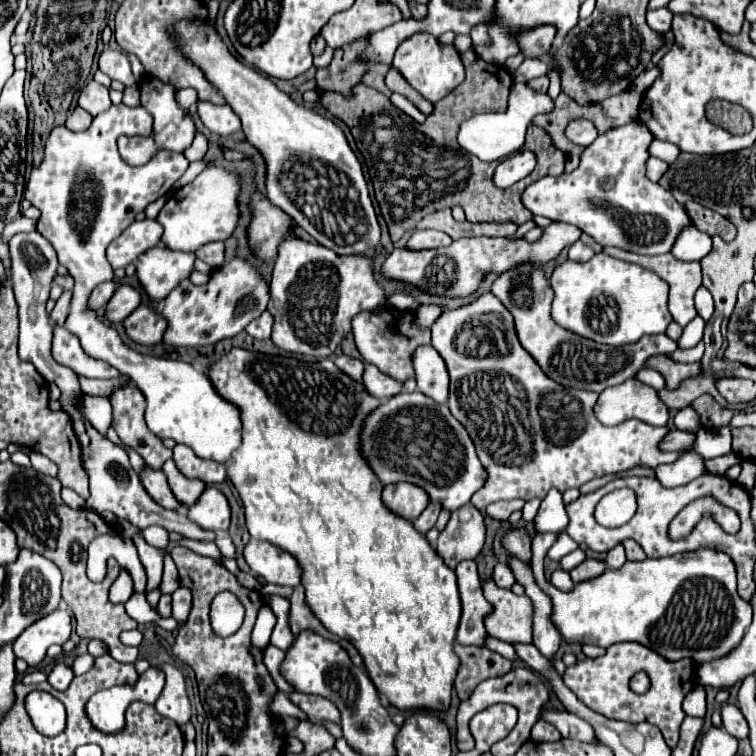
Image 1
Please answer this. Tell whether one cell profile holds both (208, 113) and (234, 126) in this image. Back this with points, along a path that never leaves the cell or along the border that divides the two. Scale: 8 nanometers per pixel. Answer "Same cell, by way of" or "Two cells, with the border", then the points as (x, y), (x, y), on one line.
Same cell, by way of (231, 128)

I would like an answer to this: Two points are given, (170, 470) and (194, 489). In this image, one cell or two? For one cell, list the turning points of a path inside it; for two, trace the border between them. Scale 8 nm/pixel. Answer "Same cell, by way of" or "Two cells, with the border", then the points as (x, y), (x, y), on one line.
Same cell, by way of (180, 483)

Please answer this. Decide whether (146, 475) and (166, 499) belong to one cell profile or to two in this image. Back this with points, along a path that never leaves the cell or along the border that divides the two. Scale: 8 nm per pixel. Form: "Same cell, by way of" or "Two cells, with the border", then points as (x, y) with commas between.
Same cell, by way of (157, 484)

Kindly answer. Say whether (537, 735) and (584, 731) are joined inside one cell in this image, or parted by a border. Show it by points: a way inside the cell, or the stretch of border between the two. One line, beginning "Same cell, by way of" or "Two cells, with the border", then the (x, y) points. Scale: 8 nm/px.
Two cells, with the border (541, 717), (544, 718), (544, 720), (550, 722), (550, 724), (556, 726), (556, 728), (558, 728), (559, 733), (562, 734), (562, 739)

